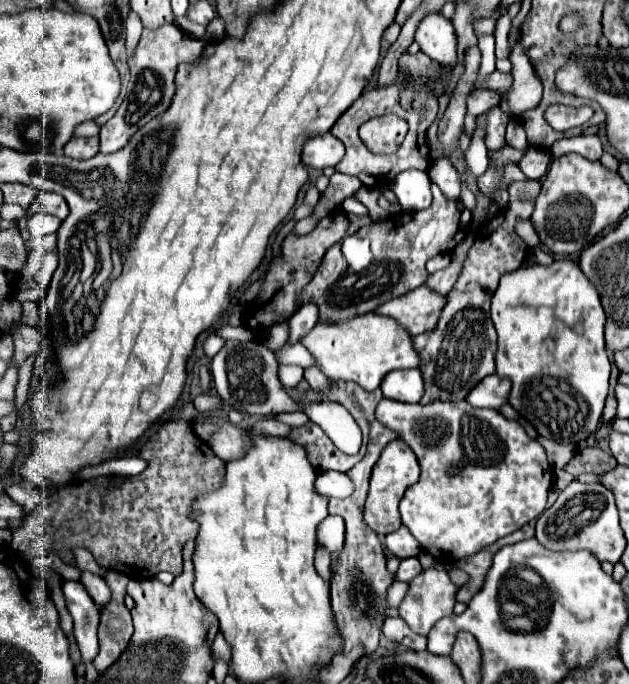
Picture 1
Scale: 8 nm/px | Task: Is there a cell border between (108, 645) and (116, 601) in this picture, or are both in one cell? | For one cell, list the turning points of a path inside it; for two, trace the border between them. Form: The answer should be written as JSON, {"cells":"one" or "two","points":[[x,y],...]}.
{"cells":"one","points":[[113,623]]}

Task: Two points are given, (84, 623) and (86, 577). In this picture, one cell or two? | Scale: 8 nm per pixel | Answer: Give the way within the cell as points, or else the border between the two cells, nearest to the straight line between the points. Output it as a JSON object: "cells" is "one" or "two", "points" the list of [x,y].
{"cells":"two","points":[[79,581],[81,582],[81,584],[83,584],[85,590],[89,593],[89,596],[94,600],[94,603],[100,607]]}

